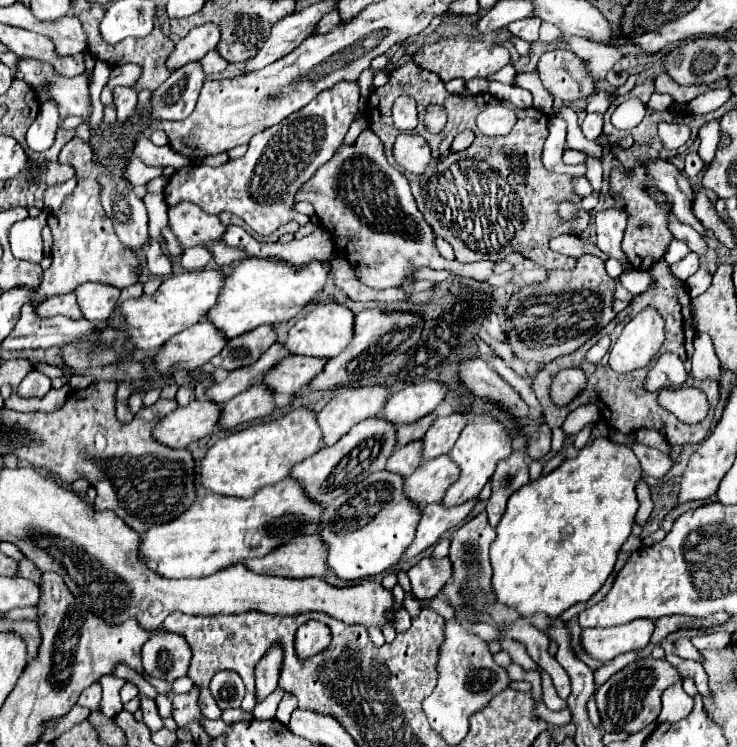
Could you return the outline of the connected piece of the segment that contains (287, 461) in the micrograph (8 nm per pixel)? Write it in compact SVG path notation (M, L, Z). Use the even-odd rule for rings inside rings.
M300 406L278 420L252 424L218 440L202 458L200 476L204 486L214 494L248 498L254 496L260 488L288 478L298 462L306 460L318 450L320 426L316 424L316 412L308 406Z

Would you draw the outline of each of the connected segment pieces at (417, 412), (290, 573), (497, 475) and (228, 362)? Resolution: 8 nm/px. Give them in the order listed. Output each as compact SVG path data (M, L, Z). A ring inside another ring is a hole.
M426 380L416 386L406 386L388 400L380 418L392 420L396 424L414 422L420 416L430 414L444 400L446 394L448 386L438 380Z
M316 534L296 536L268 556L244 560L244 564L252 572L284 578L322 578L328 574L328 564L324 564L324 544L320 544L320 536Z
M514 450L510 454L510 458L502 460L496 466L496 472L492 476L492 496L486 506L488 522L492 528L498 526L498 522L506 510L506 502L508 502L510 494L528 482L530 482L528 480L528 464L520 452Z
M260 326L252 332L240 334L224 346L224 350L210 360L214 368L224 368L224 370L234 370L240 366L250 366L254 364L272 344L276 342L276 332L272 326Z

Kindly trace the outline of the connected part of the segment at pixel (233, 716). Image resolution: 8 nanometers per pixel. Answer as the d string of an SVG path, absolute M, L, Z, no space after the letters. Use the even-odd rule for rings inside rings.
M230 708L223 710L221 717L226 723L232 724L239 721L248 721L253 718L253 715L252 712L246 712L241 708Z

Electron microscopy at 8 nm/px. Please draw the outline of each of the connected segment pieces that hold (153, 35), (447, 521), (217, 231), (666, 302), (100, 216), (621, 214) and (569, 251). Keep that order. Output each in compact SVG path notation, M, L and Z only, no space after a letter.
M90 8L88 14L80 14L78 18L80 18L82 28L84 28L84 32L86 32L86 38L88 38L88 52L90 52L96 60L106 62L108 66L120 66L120 64L132 62L132 64L138 64L138 66L142 68L140 78L138 78L136 84L132 86L136 92L140 92L140 90L144 90L144 88L152 92L152 90L156 90L156 88L172 74L172 68L166 66L166 60L168 60L168 56L172 54L172 48L174 48L176 44L174 44L160 28L158 28L158 32L151 32L144 38L126 38L116 44L116 46L110 46L110 44L106 44L106 42L102 40L102 36L100 36L100 20L104 18L104 8Z
M478 498L466 500L464 504L458 504L456 508L444 508L444 504L440 504L440 502L428 504L422 510L422 518L420 518L420 524L418 524L418 530L416 530L416 538L408 546L408 550L404 552L402 560L412 558L412 556L424 552L428 546L436 544L438 538L444 536L444 532L462 524L464 518L472 512L472 508L476 504L478 504Z
M180 202L172 208L168 208L168 218L170 218L170 228L172 228L174 236L180 240L182 248L192 248L192 246L204 244L212 250L218 266L234 264L238 260L248 258L242 250L230 248L220 242L226 228L220 224L218 216L204 214L196 204Z
M662 258L662 260L658 260L650 270L650 276L652 276L652 286L646 290L646 292L642 292L640 296L634 296L634 300L622 310L622 312L618 312L616 314L616 318L606 326L606 332L612 332L612 336L616 336L618 338L618 334L620 334L620 330L622 330L622 326L636 314L636 312L640 312L644 306L648 306L648 304L652 304L654 308L658 308L658 312L662 314L662 318L664 320L668 320L666 322L666 340L678 340L678 342L682 342L684 344L684 340L686 340L686 322L678 322L678 320L690 320L690 296L688 296L688 290L686 290L686 286L684 286L684 282L680 280L680 278L676 278L672 272L670 272L670 266L668 266L668 262Z
M72 138L60 150L60 162L76 168L78 186L64 200L62 208L48 216L48 226L52 228L54 236L52 266L44 270L44 278L40 282L40 288L36 290L38 298L32 302L34 308L36 304L40 304L40 300L56 294L74 292L84 282L102 282L116 288L128 288L138 280L138 258L132 250L122 246L112 230L112 220L104 214L104 208L100 204L100 184L96 178L104 174L104 166L94 160L92 148L78 138Z
M610 208L610 210L596 212L594 224L596 224L596 234L598 234L598 242L596 242L598 248L608 258L620 260L628 272L634 270L634 266L628 262L628 258L624 256L624 250L622 250L622 234L626 228L626 212L622 208Z
M562 234L562 236L554 236L554 240L550 242L550 248L558 254L566 254L572 258L580 258L582 254L596 254L598 258L606 260L606 256L588 240L582 240L578 236L572 234Z

